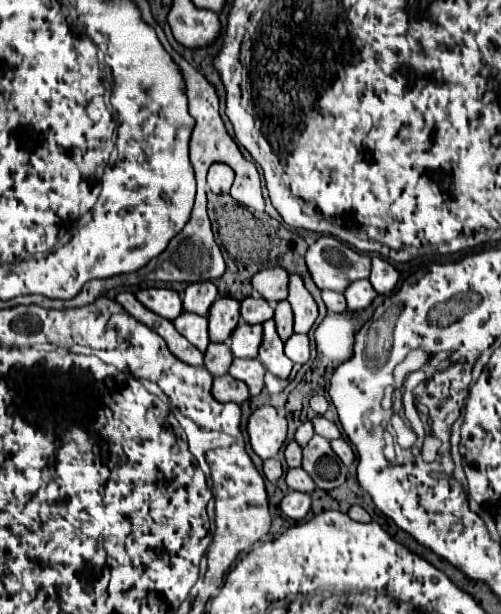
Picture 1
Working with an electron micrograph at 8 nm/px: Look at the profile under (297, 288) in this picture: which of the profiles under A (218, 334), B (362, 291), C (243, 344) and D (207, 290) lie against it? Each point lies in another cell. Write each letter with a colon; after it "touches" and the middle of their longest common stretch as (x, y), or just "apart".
A: apart
B: apart
C: apart
D: apart

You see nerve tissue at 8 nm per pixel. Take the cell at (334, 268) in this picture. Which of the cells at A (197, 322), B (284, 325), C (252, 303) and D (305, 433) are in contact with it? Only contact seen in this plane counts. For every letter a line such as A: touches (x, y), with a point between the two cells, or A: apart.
A: apart
B: apart
C: apart
D: apart

